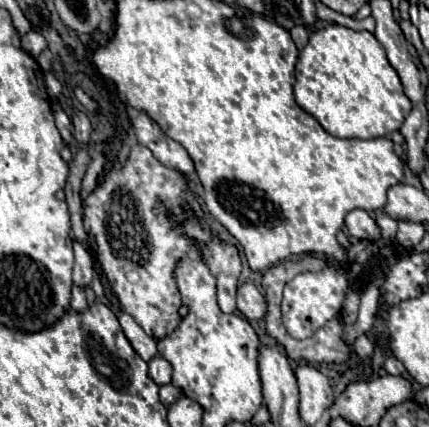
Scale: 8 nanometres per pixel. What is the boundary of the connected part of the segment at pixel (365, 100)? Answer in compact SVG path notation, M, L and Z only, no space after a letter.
M341 25L317 29L295 65L295 101L313 115L319 125L341 139L377 139L399 131L411 101L403 93L397 71L389 65L385 49L367 31L353 31Z

